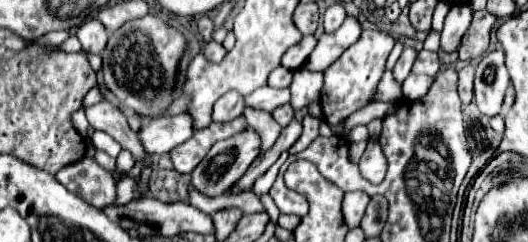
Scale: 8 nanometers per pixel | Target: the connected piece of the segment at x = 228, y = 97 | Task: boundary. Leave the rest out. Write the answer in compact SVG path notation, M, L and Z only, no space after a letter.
M236 90L224 94L216 104L214 104L214 112L212 112L212 120L214 122L230 122L238 116L242 116L246 104L244 104L244 96L240 96Z

